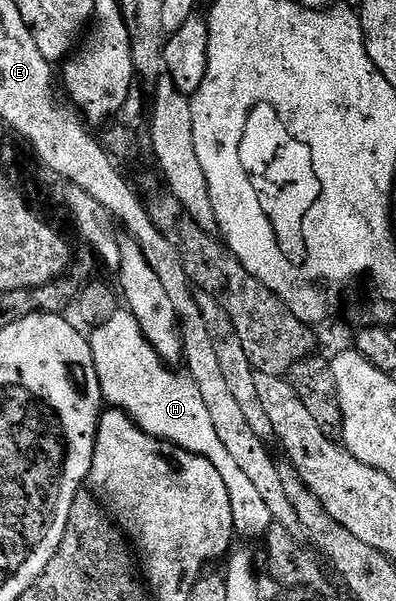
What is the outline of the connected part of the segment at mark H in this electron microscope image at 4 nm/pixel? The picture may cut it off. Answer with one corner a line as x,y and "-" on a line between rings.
118,310
107,322
93,328
87,339
95,358
102,401
110,409
127,413
147,434
207,458
207,462
223,474
223,486
227,486
231,498
234,533
245,540
260,541
265,537
275,523
271,510
267,510
267,502
263,502
259,490
255,490
255,482
249,481
247,474
239,470
235,458
223,447
193,379
184,371
173,372
177,370
159,358
143,330
139,330
139,322
135,322
127,310

